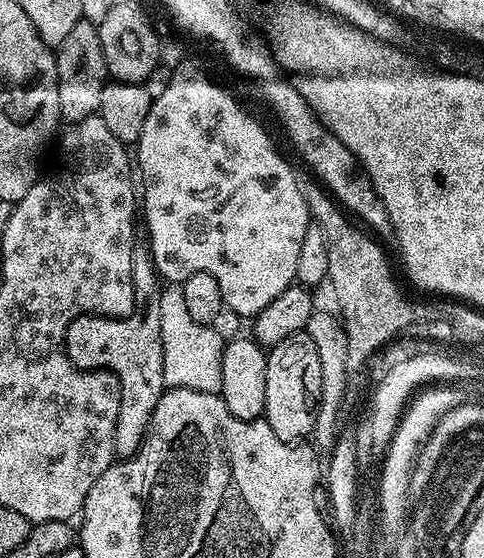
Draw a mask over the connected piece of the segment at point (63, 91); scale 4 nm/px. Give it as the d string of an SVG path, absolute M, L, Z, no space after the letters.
M80 21L71 28L67 40L56 47L57 79L59 80L59 108L61 117L66 123L72 124L92 118L99 111L99 100L103 97L103 88L107 81L103 44L99 40L98 23Z

